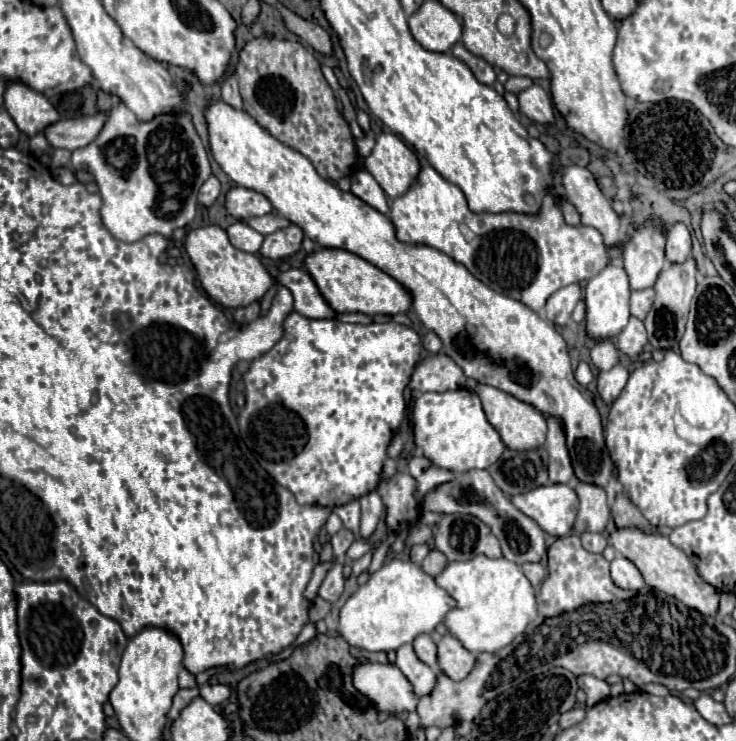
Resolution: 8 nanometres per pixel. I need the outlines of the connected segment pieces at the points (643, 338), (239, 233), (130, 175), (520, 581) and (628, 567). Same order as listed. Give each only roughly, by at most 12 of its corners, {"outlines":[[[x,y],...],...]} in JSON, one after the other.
{"outlines":[[[636,317],[616,337],[632,359],[648,345],[644,323]],[[246,223],[230,225],[228,237],[240,251],[260,253],[264,237]],[[118,101],[70,159],[120,241],[170,237],[212,175],[192,115]],[[504,557],[450,561],[444,625],[496,653],[536,617],[534,587]],[[626,557],[610,563],[612,581],[622,589],[642,589],[640,571]]]}

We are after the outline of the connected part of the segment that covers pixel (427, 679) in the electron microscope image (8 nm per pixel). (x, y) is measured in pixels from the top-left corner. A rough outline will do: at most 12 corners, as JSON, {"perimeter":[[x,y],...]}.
{"perimeter":[[410,645],[396,651],[396,667],[412,683],[414,695],[430,695],[436,673],[416,659]]}

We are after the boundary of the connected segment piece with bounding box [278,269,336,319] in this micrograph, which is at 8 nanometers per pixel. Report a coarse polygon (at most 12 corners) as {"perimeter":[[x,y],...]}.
{"perimeter":[[304,269],[278,275],[294,295],[294,309],[310,319],[336,313]]}

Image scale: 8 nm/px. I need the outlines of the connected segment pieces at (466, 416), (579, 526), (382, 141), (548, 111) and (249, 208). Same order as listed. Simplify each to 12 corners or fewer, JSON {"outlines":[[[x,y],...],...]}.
{"outlines":[[[474,391],[422,393],[416,445],[454,473],[504,453]],[[578,481],[574,531],[602,533],[610,521],[606,491]],[[380,133],[366,169],[388,197],[420,163],[398,135]],[[540,85],[518,95],[520,111],[544,127],[556,123],[552,99]],[[232,187],[226,209],[236,219],[272,213],[258,191]]]}

